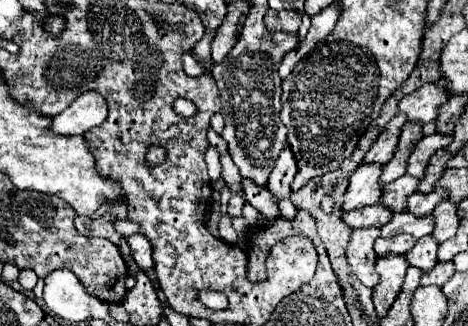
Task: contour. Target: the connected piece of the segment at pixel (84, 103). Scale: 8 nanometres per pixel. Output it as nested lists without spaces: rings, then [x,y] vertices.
[[[88,90],[80,94],[64,112],[52,118],[50,132],[60,136],[76,136],[84,134],[86,130],[102,124],[108,114],[108,104],[102,94],[96,90]]]

